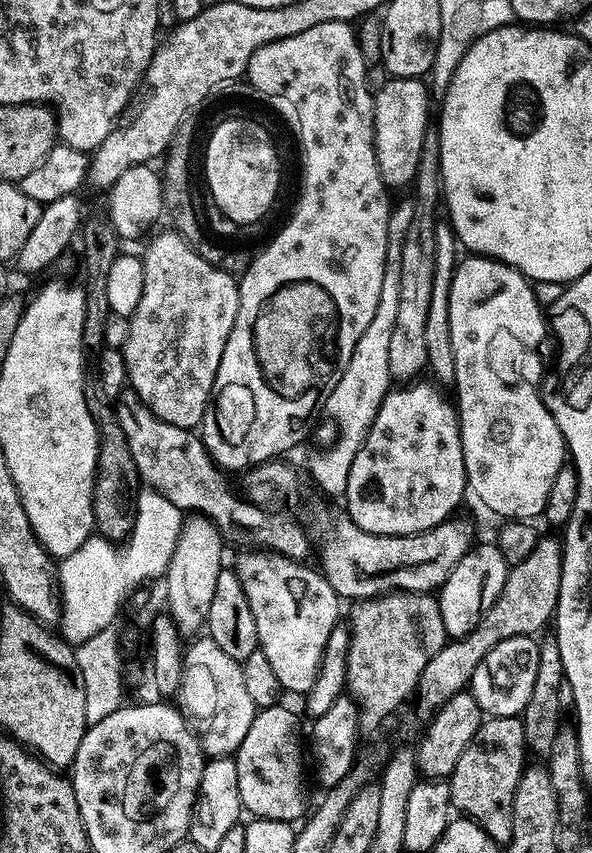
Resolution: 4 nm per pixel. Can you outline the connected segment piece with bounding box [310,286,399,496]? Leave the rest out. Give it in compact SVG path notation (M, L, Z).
M385 286L379 295L378 308L375 310L374 318L362 332L362 337L355 346L354 354L351 355L346 373L342 374L340 383L331 392L331 396L325 404L325 415L329 415L338 425L336 435L341 438L342 442L326 446L326 449L317 456L316 464L311 466L310 472L328 494L342 496L347 493L350 466L353 465L353 460L364 444L372 422L377 416L377 410L380 409L382 401L390 390L392 379L388 368L388 349L396 320L398 302L398 288Z

